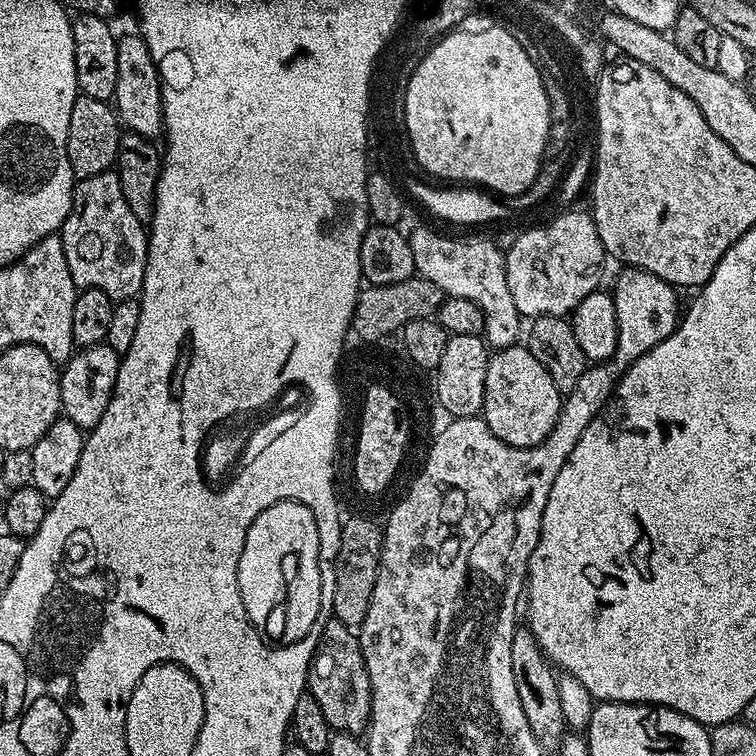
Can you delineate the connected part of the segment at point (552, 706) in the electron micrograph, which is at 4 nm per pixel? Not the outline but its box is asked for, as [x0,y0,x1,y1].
[510,626,566,750]

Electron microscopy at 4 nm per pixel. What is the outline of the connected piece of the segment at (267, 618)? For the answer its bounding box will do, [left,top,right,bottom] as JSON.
[238,518,322,646]

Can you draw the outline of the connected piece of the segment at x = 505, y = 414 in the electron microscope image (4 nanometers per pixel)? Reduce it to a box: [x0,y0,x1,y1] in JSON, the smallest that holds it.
[482,346,562,448]

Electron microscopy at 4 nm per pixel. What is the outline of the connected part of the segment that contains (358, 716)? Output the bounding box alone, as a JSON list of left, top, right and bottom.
[306,618,372,734]

